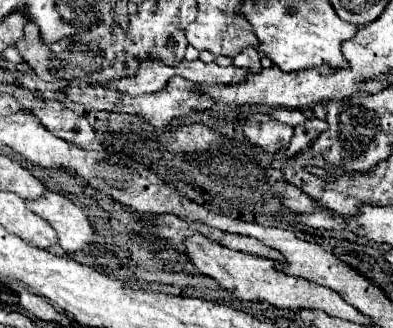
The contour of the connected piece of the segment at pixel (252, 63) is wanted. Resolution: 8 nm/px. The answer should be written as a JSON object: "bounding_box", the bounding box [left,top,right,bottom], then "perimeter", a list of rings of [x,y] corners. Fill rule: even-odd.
{"bounding_box":[234,46,260,72],"perimeter":[[[248,46],[248,48],[242,48],[240,54],[234,56],[234,66],[240,66],[240,68],[248,68],[250,72],[260,72],[260,54],[256,48]]]}

